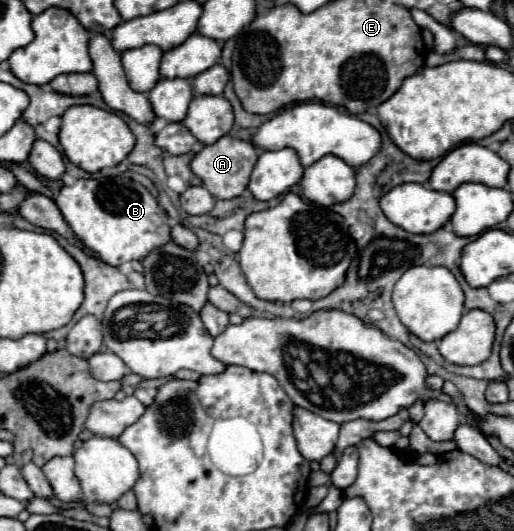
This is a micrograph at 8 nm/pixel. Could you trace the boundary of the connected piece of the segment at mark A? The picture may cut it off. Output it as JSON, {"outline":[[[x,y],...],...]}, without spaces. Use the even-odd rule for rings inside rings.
{"outline":[[[222,136],[218,142],[204,146],[204,150],[200,150],[194,156],[190,168],[204,182],[206,190],[214,198],[228,200],[228,198],[240,196],[246,190],[248,180],[250,180],[250,172],[252,172],[256,160],[258,160],[258,154],[256,154],[256,148],[252,142],[244,142],[244,140],[238,140],[232,136]]]}

